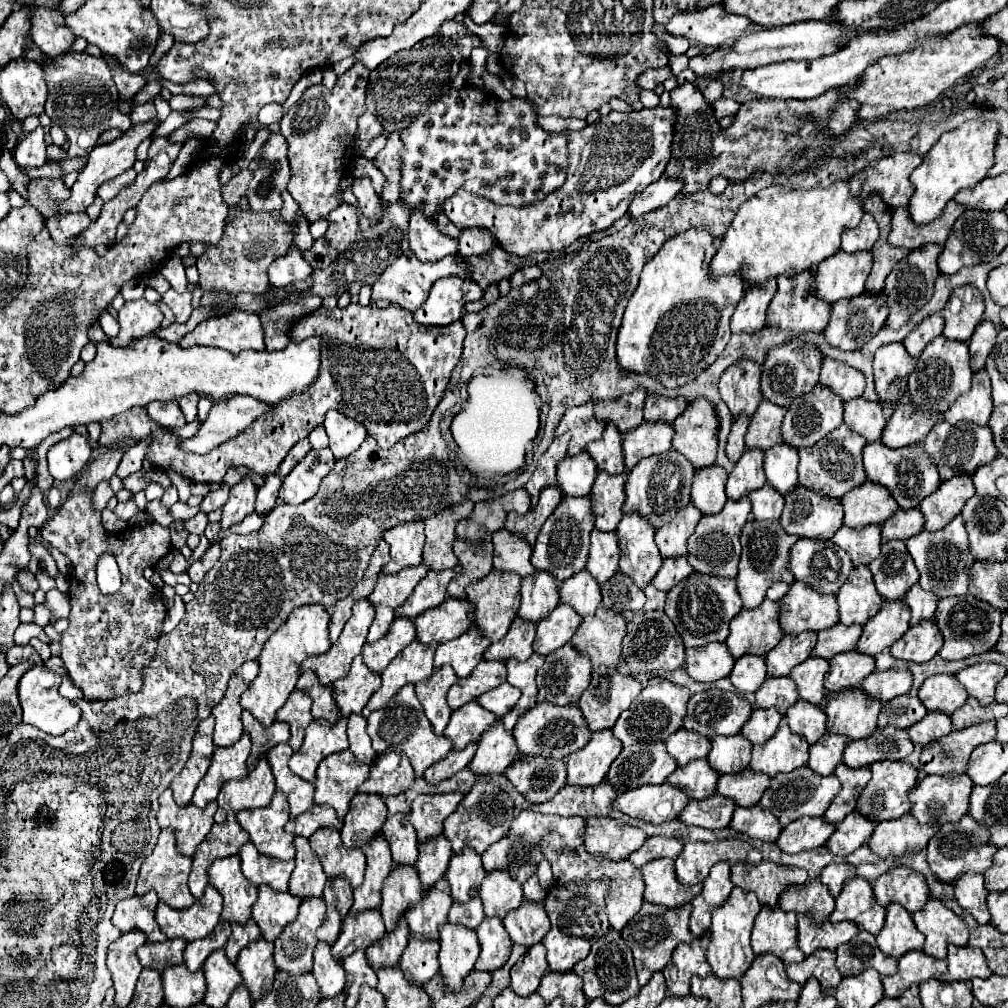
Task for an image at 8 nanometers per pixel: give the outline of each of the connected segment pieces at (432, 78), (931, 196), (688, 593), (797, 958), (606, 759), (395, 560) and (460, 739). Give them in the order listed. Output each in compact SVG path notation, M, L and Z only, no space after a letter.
M438 37L436 41L426 39L404 53L392 55L384 65L378 65L370 73L366 109L376 115L386 133L406 129L420 113L424 113L424 109L428 109L428 105L436 103L440 95L446 95L452 89L452 79L460 73L462 61L470 57L470 49L474 47L482 47L478 37Z
M966 121L954 131L944 133L934 147L924 157L922 165L918 165L912 175L910 183L914 185L914 193L910 197L910 219L916 225L932 223L936 217L940 217L942 209L960 189L976 187L988 173L992 161L994 161L994 145L998 135L998 123L994 121Z
M692 573L690 577L674 585L672 591L668 591L664 611L674 621L676 631L680 633L688 649L688 647L702 647L712 641L726 641L730 633L730 621L740 613L740 609L742 609L742 601L740 595L736 593L734 579Z
M762 907L752 929L752 949L756 955L774 953L786 965L802 963L806 955L796 945L796 913Z
M610 729L592 733L590 743L568 755L568 785L576 787L594 787L604 781L614 757L622 751L622 743L612 735Z
M404 523L384 533L384 541L390 545L390 561L382 567L382 573L394 575L406 567L422 563L424 547L424 523Z
M476 701L462 705L450 717L444 735L452 741L454 751L462 751L468 743L478 743L482 733L496 721L496 715L480 707Z

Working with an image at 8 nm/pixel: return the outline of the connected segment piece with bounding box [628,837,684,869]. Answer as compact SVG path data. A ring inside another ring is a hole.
M650 837L644 841L644 845L634 851L628 861L634 865L634 867L642 867L646 865L648 861L652 859L658 859L658 857L670 857L670 859L676 859L682 851L682 841L674 839L674 837Z

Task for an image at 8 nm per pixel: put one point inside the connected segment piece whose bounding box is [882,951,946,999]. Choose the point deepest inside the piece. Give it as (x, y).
(915, 967)

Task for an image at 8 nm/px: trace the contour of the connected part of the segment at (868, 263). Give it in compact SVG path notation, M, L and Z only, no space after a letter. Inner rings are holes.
M838 251L828 261L822 261L816 271L814 293L826 303L838 299L852 299L864 293L864 283L872 267L872 253Z

